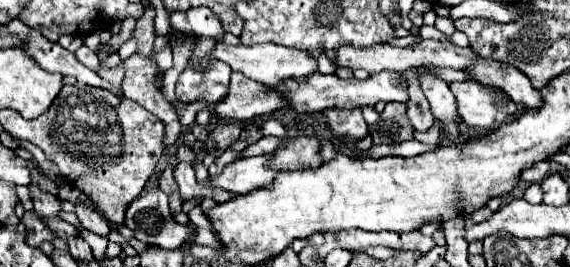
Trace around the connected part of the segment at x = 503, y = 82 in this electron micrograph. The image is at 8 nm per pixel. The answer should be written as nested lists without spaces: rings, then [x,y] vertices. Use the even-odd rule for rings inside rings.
[[[481,58],[473,68],[467,70],[473,80],[483,82],[487,86],[503,90],[515,104],[523,104],[525,108],[543,106],[543,98],[539,90],[531,86],[531,80],[513,66],[499,66],[491,58]]]

